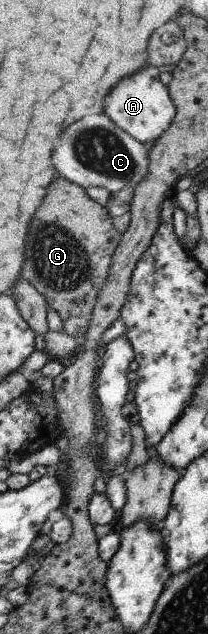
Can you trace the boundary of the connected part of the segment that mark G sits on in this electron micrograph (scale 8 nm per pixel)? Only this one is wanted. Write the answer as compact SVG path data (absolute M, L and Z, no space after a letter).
M61 177L53 179L47 185L47 193L41 205L35 209L27 227L21 277L27 279L28 283L43 297L46 305L53 308L59 315L64 334L80 340L85 333L90 311L107 277L111 256L119 243L120 235L113 227L107 210L91 200L82 187L69 183Z

